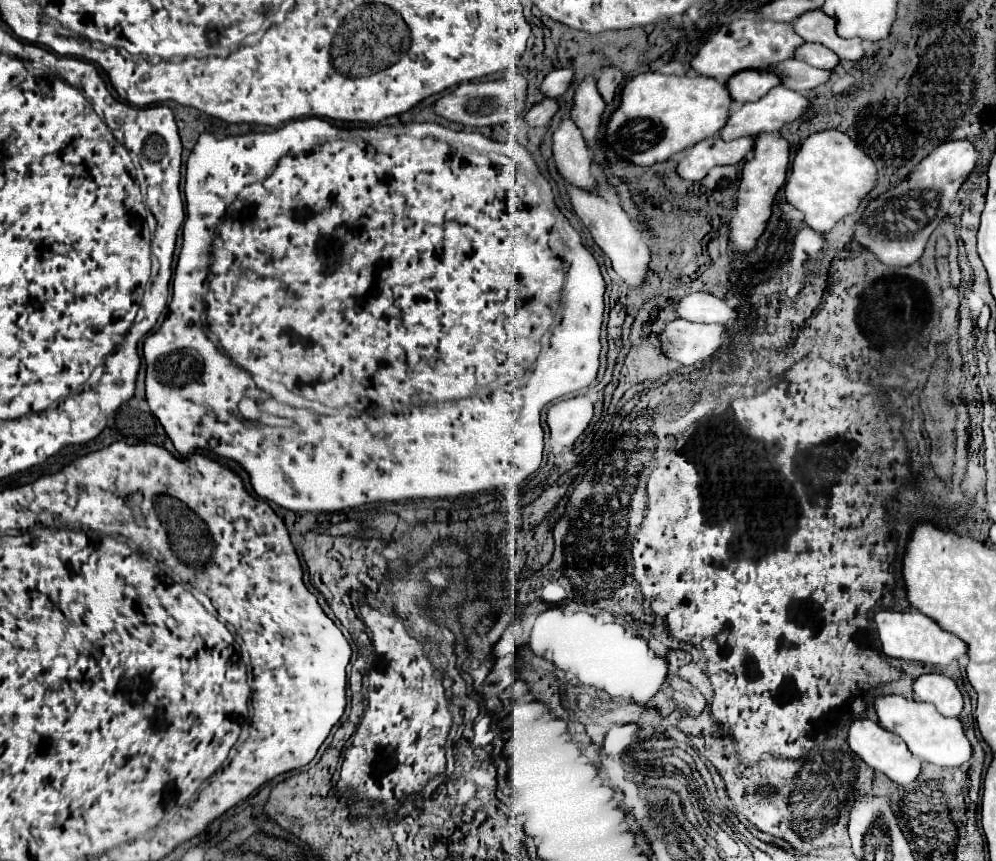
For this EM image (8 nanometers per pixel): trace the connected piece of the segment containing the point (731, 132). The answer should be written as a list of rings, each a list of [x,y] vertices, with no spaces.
[[[776,85],[762,99],[758,99],[754,103],[744,103],[742,107],[734,109],[730,113],[726,125],[716,133],[716,137],[720,137],[722,141],[732,141],[732,139],[738,139],[738,137],[744,137],[744,135],[758,135],[760,131],[768,131],[768,133],[780,131],[784,123],[798,119],[806,111],[808,103],[810,101],[804,95],[794,93],[790,89],[784,89],[782,85]]]

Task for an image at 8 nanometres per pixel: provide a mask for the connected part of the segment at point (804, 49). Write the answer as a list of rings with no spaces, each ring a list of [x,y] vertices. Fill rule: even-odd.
[[[804,43],[804,45],[800,45],[794,51],[794,59],[804,61],[804,63],[808,63],[812,67],[818,67],[818,69],[834,69],[834,65],[838,65],[838,61],[840,61],[834,51],[826,49],[820,43]]]

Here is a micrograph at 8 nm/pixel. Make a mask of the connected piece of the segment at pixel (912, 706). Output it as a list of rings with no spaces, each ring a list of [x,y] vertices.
[[[876,695],[874,697],[874,709],[878,715],[878,723],[900,735],[904,743],[910,747],[912,755],[916,755],[922,761],[940,765],[940,767],[958,767],[966,763],[972,755],[972,747],[964,735],[960,719],[944,717],[938,713],[938,709],[932,703],[904,699],[900,695]]]

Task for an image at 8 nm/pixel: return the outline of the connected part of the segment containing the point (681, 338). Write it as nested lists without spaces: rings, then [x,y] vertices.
[[[674,319],[668,321],[658,333],[660,351],[668,359],[680,361],[686,367],[698,365],[716,353],[722,331],[722,325],[704,325]]]

